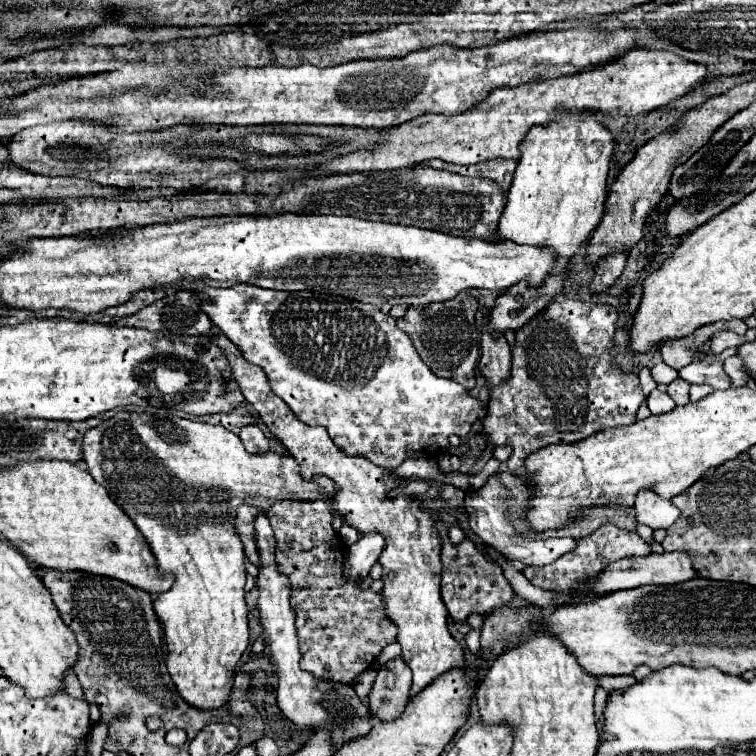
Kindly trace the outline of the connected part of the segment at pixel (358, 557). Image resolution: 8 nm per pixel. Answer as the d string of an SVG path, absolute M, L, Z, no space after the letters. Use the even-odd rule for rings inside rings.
M362 534L360 540L352 546L348 546L346 558L344 558L344 574L348 580L364 580L370 572L370 568L376 564L380 552L384 550L386 538L382 534Z

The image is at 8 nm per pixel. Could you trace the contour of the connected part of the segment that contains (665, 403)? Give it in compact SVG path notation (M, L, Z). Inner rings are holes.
M658 388L652 390L652 394L646 398L646 404L648 404L648 408L650 408L652 414L666 414L666 412L670 412L670 410L676 408L674 400L662 388L660 390Z

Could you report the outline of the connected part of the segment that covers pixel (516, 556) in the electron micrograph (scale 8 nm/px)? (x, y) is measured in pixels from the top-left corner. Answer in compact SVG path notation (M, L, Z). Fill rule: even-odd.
M492 474L486 484L478 490L468 490L466 492L466 512L468 512L468 522L474 534L478 534L488 546L492 546L494 550L498 550L502 556L512 558L512 560L520 560L526 566L546 566L550 562L554 562L556 558L560 558L562 554L570 552L576 546L574 538L548 538L548 540L532 540L528 536L518 534L508 516L508 502L512 500L510 490L500 482L500 476Z

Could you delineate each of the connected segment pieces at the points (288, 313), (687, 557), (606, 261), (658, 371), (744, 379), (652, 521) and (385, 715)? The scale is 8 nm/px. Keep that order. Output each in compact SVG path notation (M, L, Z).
M174 282L172 284L174 288L178 290L188 290L188 292L196 292L196 294L206 294L208 300L202 300L200 302L200 308L208 314L208 318L212 320L212 324L216 328L220 328L226 338L238 346L238 350L242 352L242 356L260 366L266 376L268 376L268 382L270 382L270 388L276 396L280 396L288 408L294 412L294 416L308 424L308 426L324 426L332 438L332 442L344 450L348 456L362 456L366 460L370 460L372 464L376 466L382 466L382 468L398 468L404 460L414 457L427 457L434 458L440 455L440 452L444 452L448 448L448 438L452 434L460 436L460 438L466 438L468 432L470 432L470 426L476 422L476 420L482 420L486 416L486 406L480 402L480 398L472 396L462 384L458 384L456 380L448 380L448 378L440 378L436 376L418 356L416 348L412 346L412 340L396 326L396 320L390 316L390 314L384 314L378 306L372 306L372 304L364 304L364 302L356 302L356 300L344 300L344 302L338 302L338 300L320 300L314 292L280 292L280 290L266 290L266 288L260 288L260 286L250 286L250 284L236 284L232 288L212 288L212 286L206 286L204 282Z
M676 550L676 552L664 552L664 554L650 554L644 558L624 558L618 560L614 564L610 564L596 580L590 580L586 584L588 592L592 594L606 594L606 592L616 592L616 590L628 590L628 588L636 588L636 586L646 586L646 584L680 584L686 580L696 578L696 566L694 566L694 556L690 552L684 550Z
M610 252L608 256L600 258L596 264L596 274L592 278L594 292L604 292L608 286L614 284L614 280L622 274L626 264L628 252Z
M664 362L656 364L650 372L652 372L652 378L654 378L658 384L664 384L664 386L668 386L672 380L678 378L678 372L676 372L674 368L670 368L668 364L664 364Z
M732 356L724 362L724 372L728 374L732 386L746 386L748 384L748 376L744 374L744 364L740 362L738 356Z
M640 490L636 496L636 520L648 524L650 528L670 528L678 518L680 510L652 490Z
M402 658L386 662L368 694L368 706L380 722L394 722L410 700L412 672Z

